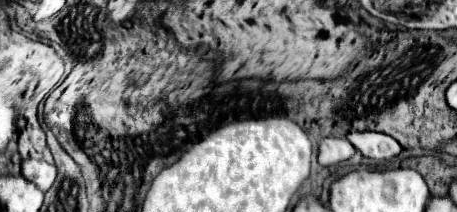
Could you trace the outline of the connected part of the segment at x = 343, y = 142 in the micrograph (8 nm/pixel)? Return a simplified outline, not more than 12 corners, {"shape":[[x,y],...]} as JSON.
{"shape":[[322,139],[318,163],[334,165],[356,153],[348,139]]}

